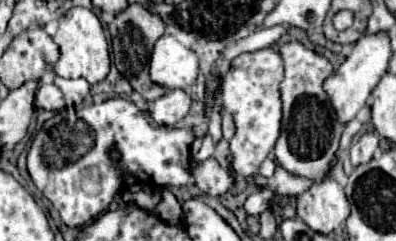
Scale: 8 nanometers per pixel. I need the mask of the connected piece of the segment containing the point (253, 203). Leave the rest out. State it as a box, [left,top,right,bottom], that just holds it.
[244,189,274,215]

